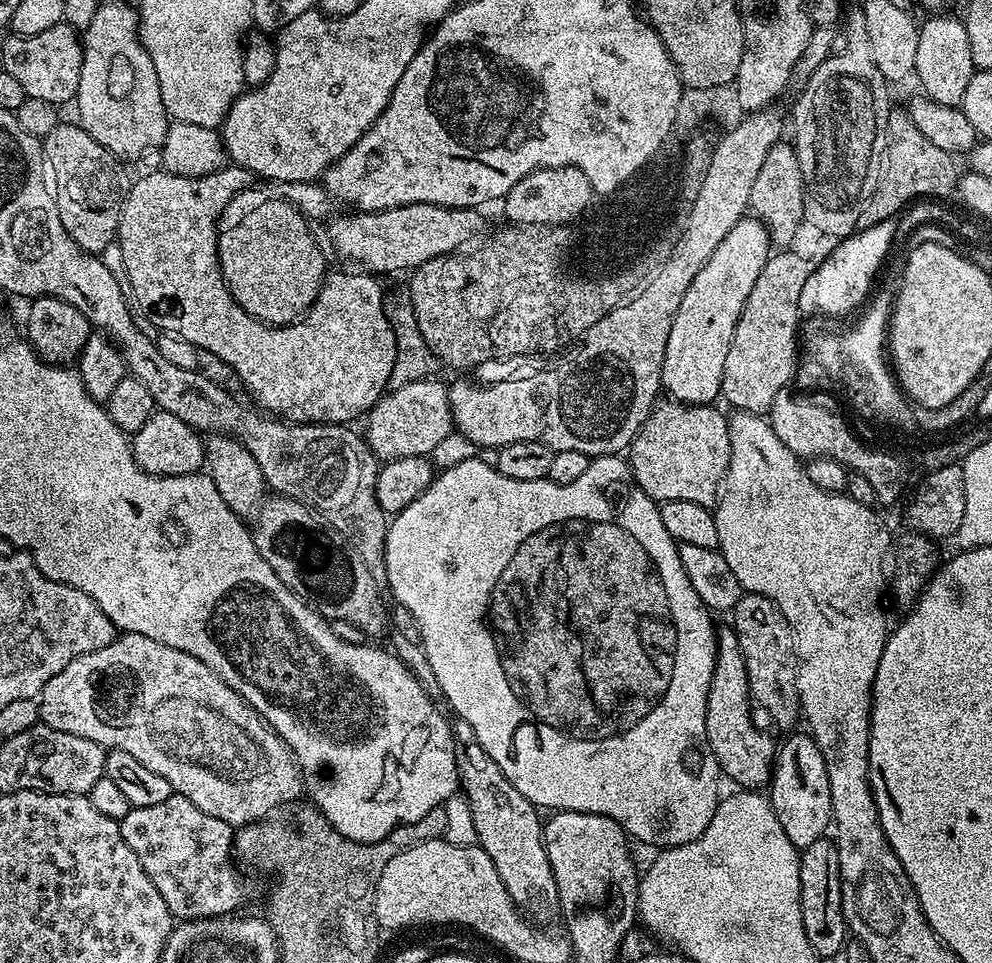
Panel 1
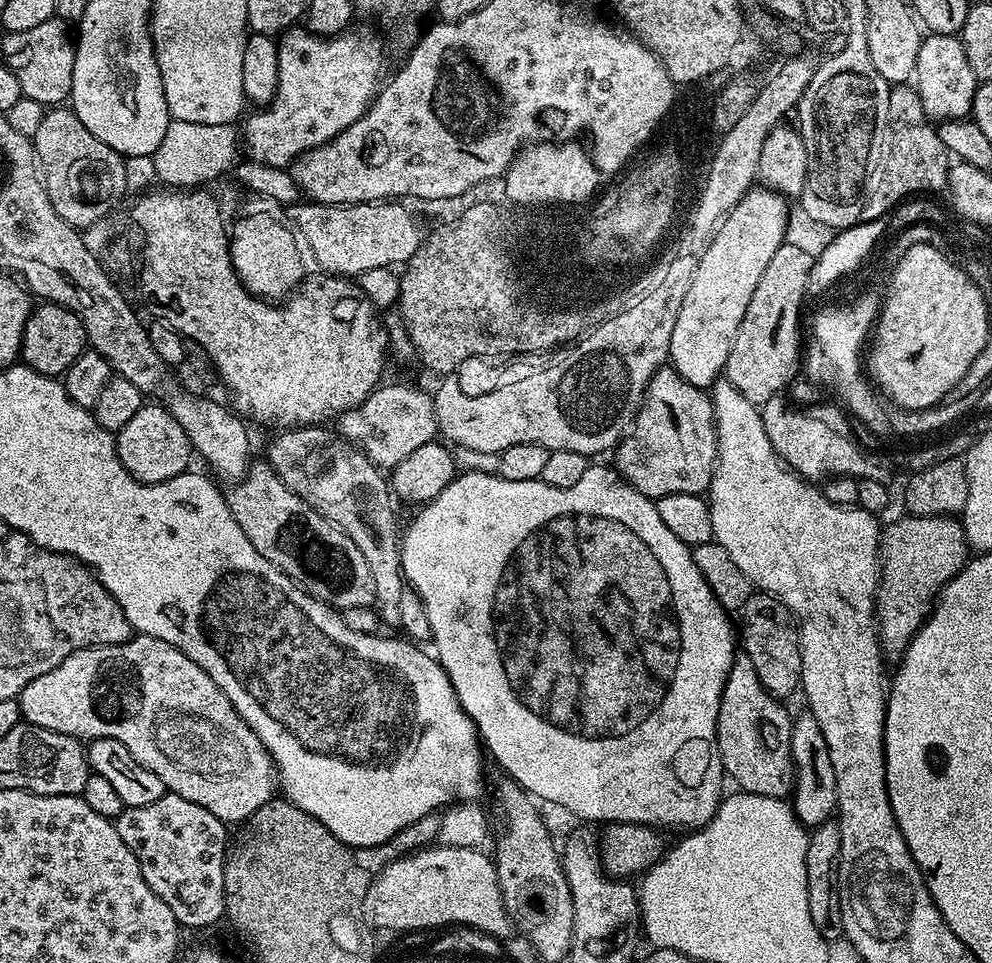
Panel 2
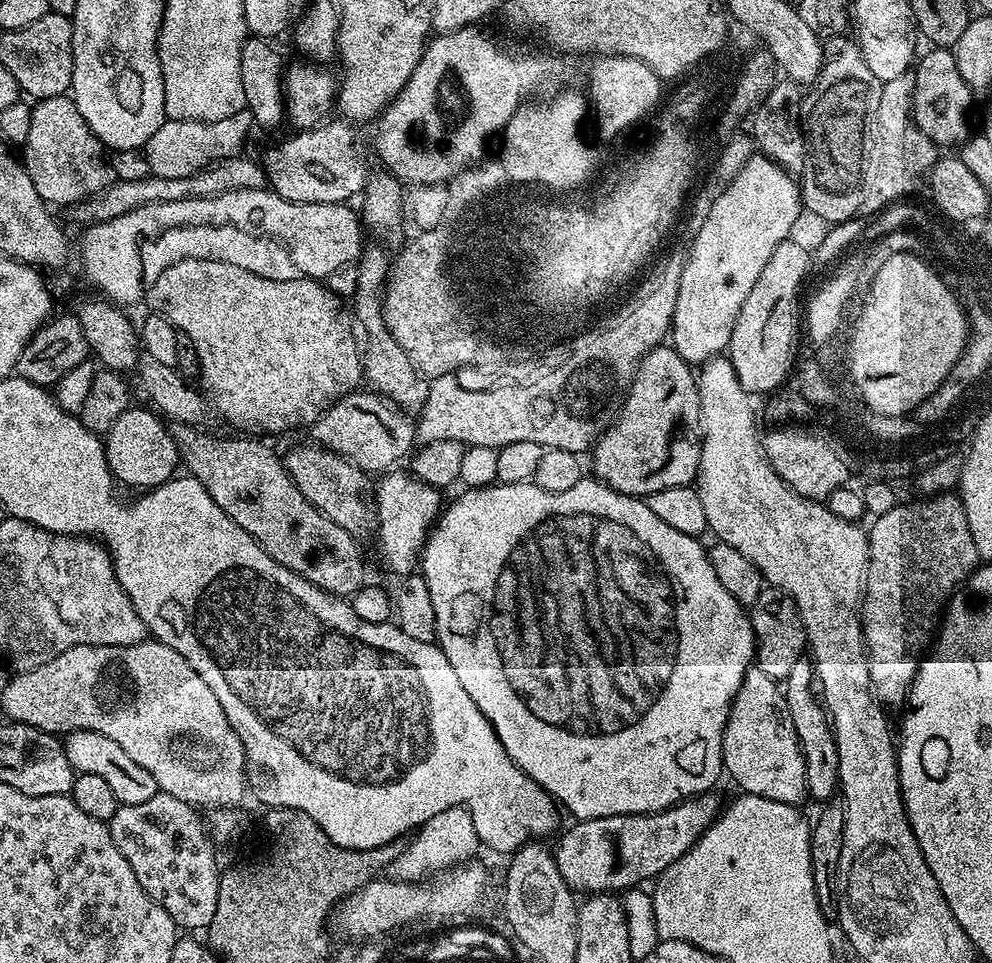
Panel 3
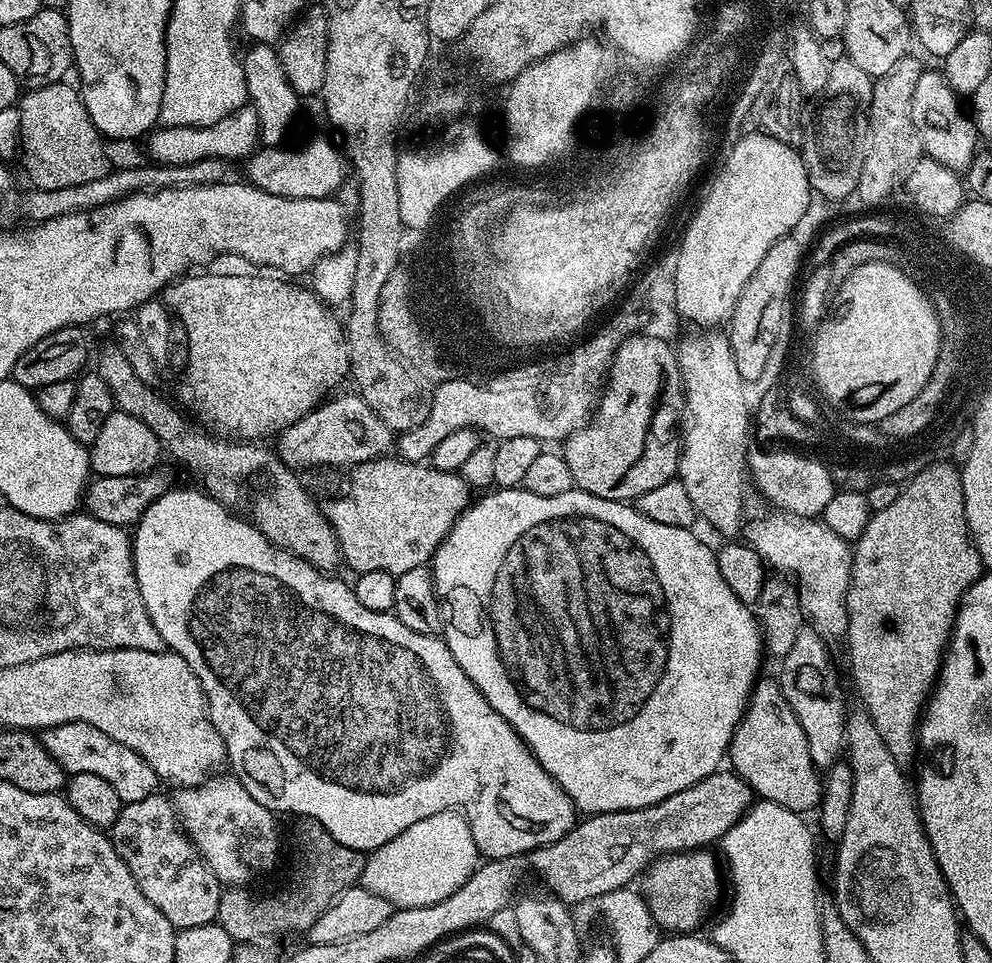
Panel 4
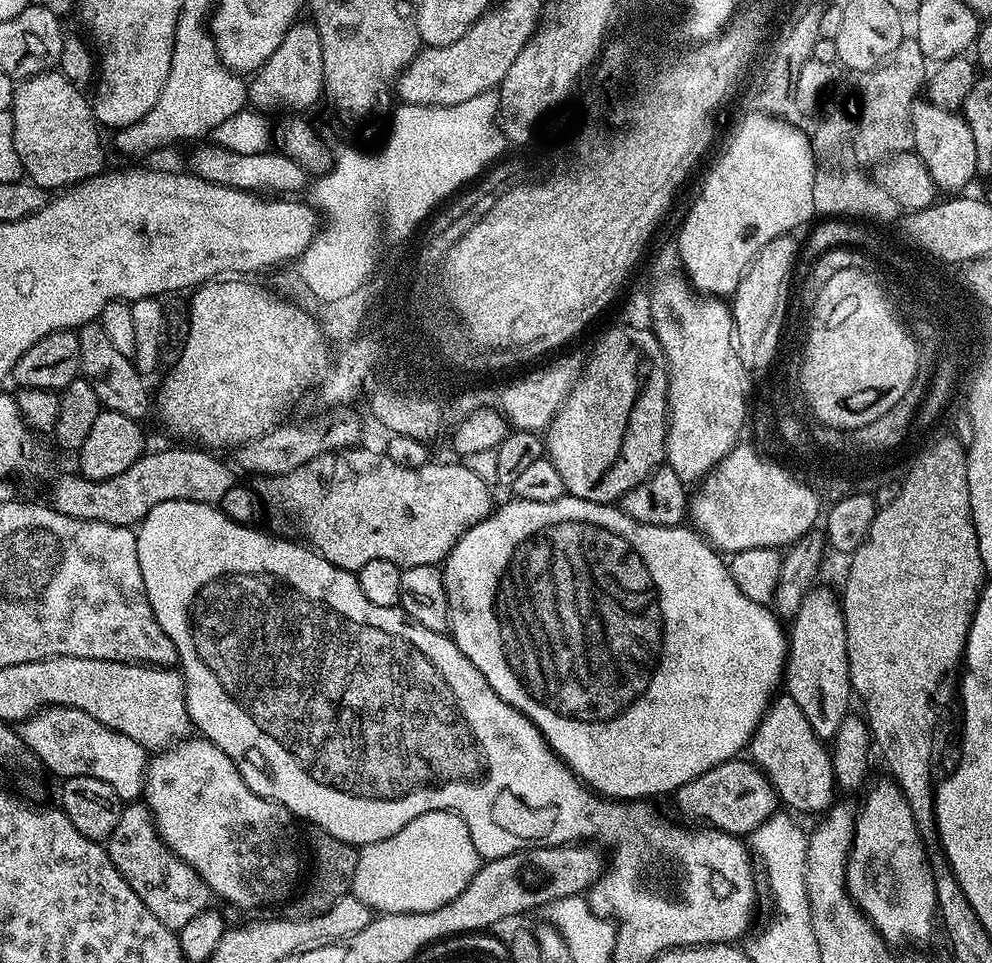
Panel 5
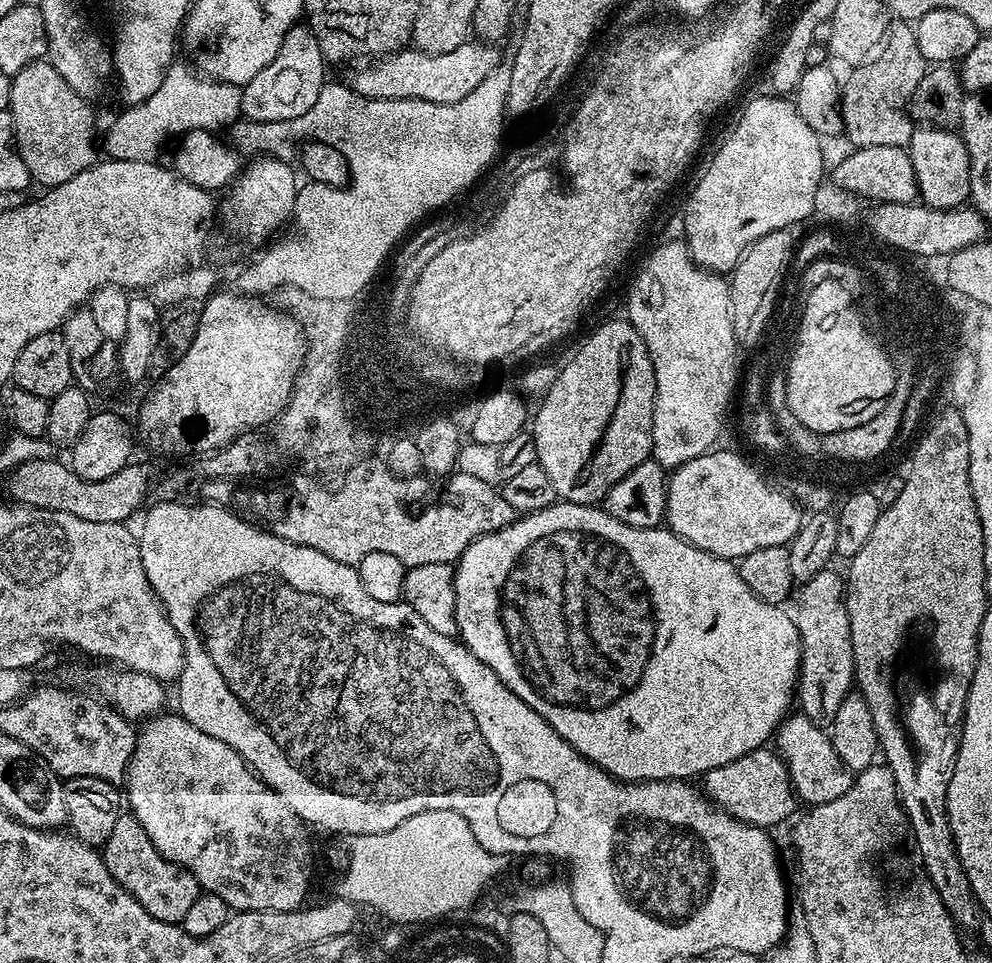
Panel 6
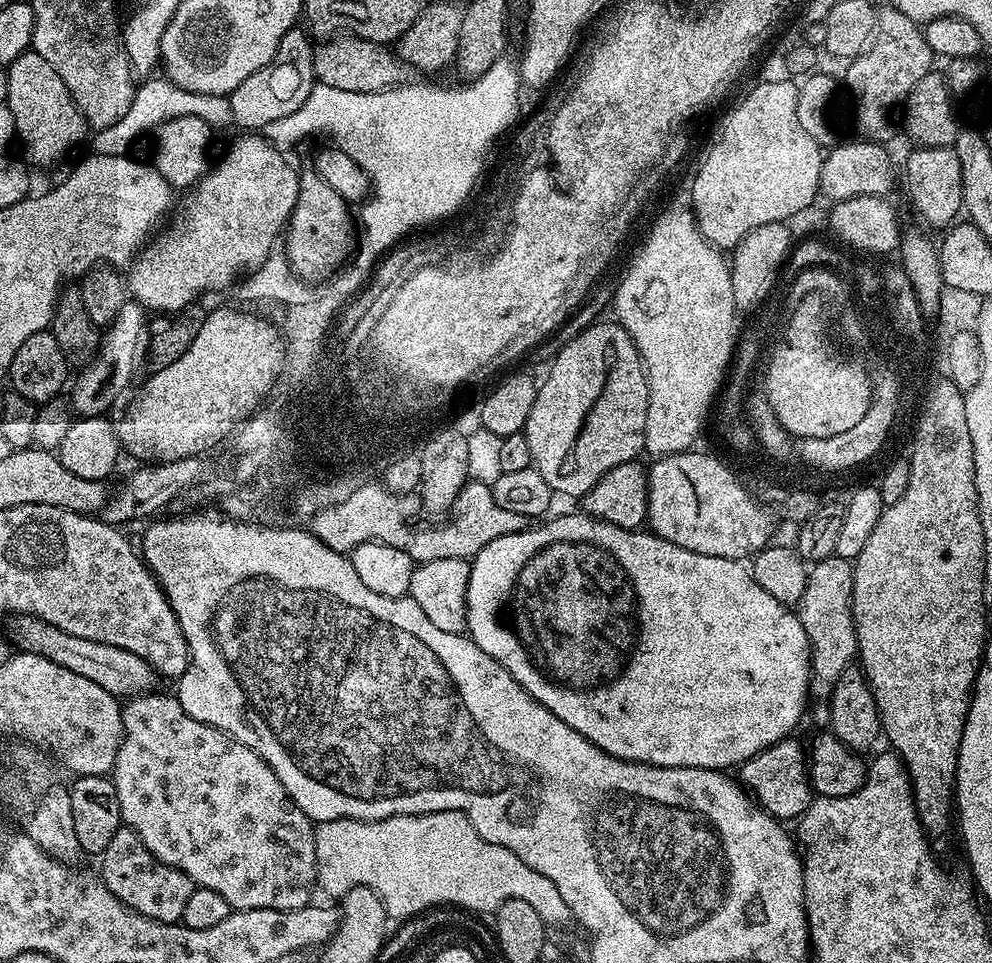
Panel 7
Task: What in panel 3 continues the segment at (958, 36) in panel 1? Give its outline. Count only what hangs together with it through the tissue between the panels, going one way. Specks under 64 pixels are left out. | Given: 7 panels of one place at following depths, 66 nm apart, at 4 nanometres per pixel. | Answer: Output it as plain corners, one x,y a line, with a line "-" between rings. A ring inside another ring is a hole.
936,46
924,57
919,57
914,68
916,85
912,99
912,121
926,134
937,146
953,144
959,146
968,139
968,107
972,104
973,89
958,74
958,62
954,62
951,47
-
921,59
921,60
920,60
-
920,64
920,65
919,65

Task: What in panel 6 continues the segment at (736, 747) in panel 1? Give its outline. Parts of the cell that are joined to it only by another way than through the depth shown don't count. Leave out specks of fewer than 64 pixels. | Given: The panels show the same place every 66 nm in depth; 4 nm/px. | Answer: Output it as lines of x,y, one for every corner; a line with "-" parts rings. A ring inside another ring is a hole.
803,714
785,716
779,728
776,729
774,748
784,759
797,801
804,803
805,800
805,805
808,806
822,802
834,802
834,798
850,790
854,773
835,753
829,733
821,725
810,722
810,718
806,718

